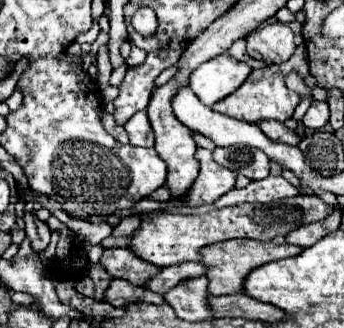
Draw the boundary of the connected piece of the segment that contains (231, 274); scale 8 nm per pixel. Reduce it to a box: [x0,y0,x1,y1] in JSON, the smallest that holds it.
[201,239,301,295]

